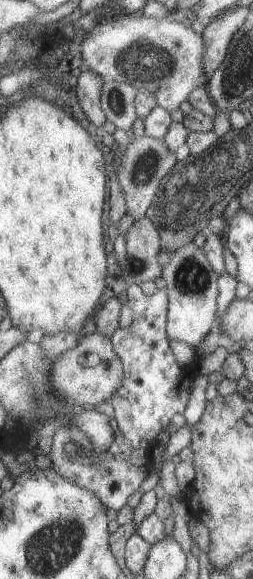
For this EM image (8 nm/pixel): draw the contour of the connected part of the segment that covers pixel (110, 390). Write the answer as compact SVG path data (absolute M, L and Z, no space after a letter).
M101 332L79 337L79 344L61 354L54 367L54 389L72 403L94 407L117 397L125 380L126 367L111 337Z

